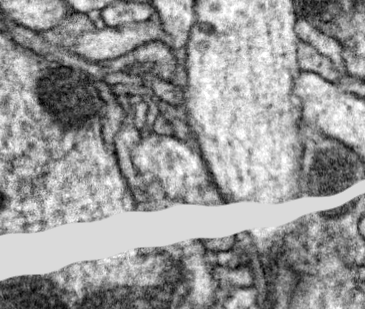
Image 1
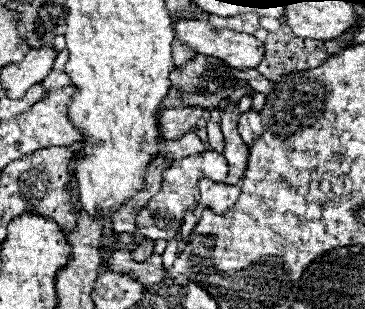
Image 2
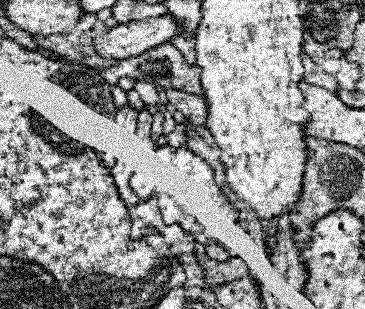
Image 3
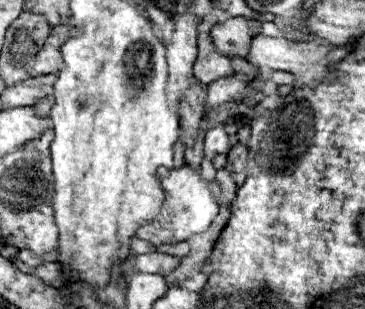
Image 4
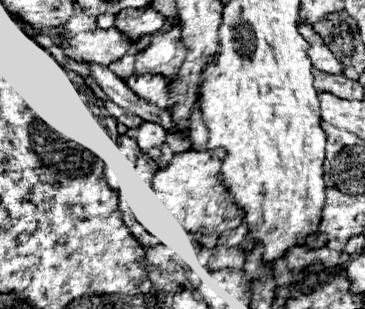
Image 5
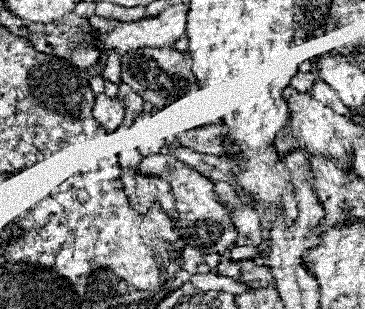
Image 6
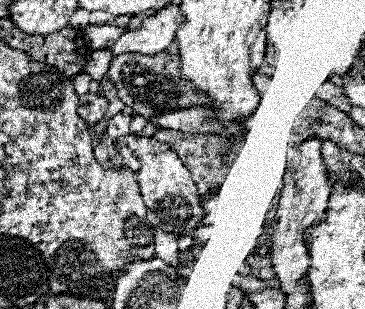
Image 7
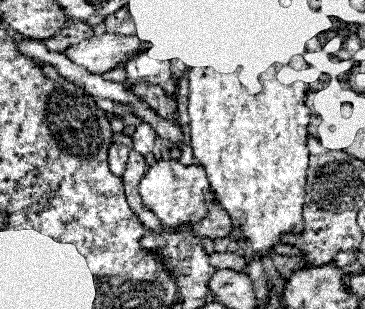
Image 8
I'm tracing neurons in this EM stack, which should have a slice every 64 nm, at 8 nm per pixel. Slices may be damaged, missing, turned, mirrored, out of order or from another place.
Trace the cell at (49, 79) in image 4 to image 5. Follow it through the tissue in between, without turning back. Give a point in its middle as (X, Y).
(341, 86)

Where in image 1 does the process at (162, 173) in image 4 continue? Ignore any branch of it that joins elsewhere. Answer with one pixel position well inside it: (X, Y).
(183, 173)

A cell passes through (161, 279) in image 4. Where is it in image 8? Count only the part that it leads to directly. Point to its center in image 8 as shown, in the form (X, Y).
(235, 291)

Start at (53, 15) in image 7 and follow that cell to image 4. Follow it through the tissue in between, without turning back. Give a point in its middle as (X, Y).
(340, 19)

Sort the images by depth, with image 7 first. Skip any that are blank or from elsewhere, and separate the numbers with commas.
7, 6, 2, 3, 1, 8, 5, 4

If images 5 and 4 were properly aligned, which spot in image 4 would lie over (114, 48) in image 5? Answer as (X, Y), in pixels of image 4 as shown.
(256, 54)

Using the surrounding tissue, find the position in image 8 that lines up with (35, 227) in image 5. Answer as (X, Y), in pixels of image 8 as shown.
(47, 214)

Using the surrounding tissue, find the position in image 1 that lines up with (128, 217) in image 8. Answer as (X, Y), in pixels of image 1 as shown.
(123, 197)

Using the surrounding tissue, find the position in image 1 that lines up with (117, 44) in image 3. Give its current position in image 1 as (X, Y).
(106, 44)

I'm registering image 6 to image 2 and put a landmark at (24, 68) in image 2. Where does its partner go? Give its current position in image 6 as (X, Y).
(342, 71)

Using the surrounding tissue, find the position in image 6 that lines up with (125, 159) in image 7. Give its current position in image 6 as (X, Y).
(150, 173)

